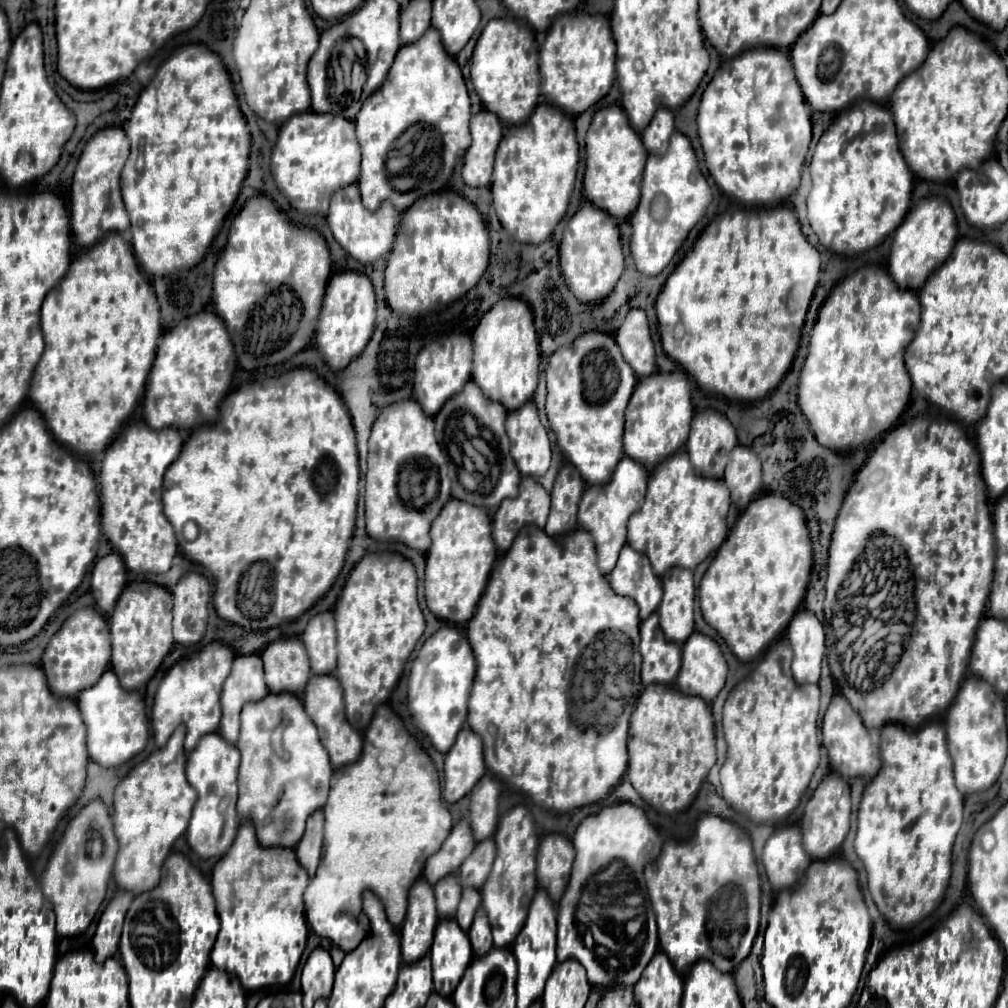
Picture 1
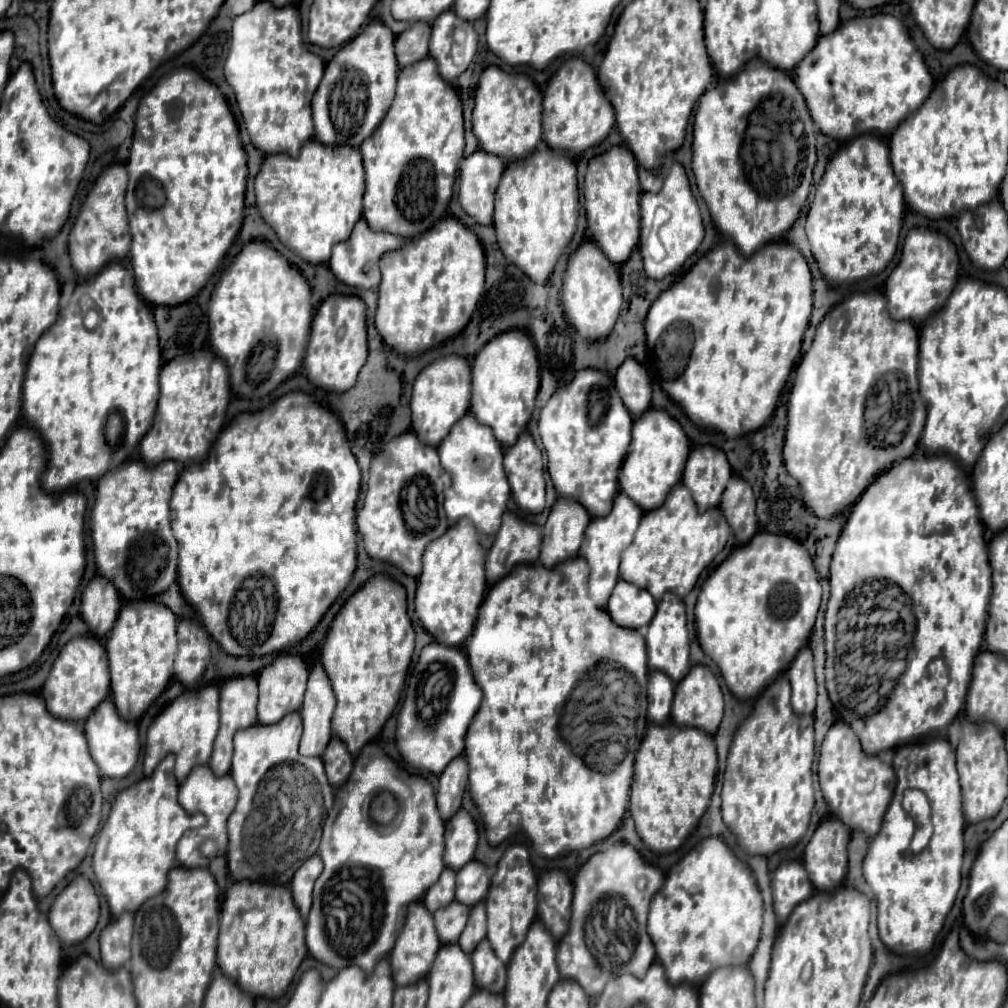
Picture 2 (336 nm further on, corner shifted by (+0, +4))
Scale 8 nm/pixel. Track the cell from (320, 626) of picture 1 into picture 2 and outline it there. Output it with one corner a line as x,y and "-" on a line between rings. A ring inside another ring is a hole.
316,662
310,670
308,690
304,696
304,706
300,708
304,734
300,740
302,756
322,756
328,740
332,738
332,712
336,708
336,696
332,694
332,686
328,682
328,674
320,662

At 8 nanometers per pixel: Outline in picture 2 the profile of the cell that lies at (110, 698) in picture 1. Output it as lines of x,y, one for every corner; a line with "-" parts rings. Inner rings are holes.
106,698
92,710
92,718
84,722
86,738
90,744
90,754
96,760
100,774
108,778
124,778
130,774
130,770
136,766
138,754
140,754
140,742
138,742
138,728
134,722
124,722
120,714
116,714
116,706
112,706
112,700

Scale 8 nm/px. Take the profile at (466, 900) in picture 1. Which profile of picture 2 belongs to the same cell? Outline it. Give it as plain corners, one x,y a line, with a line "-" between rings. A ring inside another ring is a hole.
478,902
470,908
468,926
464,928
464,934
460,936
460,948
470,954
476,944
486,936
486,914
484,914
484,902

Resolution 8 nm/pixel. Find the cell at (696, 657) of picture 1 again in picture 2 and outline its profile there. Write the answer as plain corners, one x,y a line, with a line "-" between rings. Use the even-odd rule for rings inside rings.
692,664
688,674
676,684
672,714
670,714
672,722
678,726
696,726
706,730
708,734
714,734
722,720
722,710
724,710
724,700
716,674
704,664

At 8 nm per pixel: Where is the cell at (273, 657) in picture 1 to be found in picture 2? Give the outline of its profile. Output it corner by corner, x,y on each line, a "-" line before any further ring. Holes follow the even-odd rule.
280,654
272,664
262,668
262,672
258,674
258,686
260,686
258,722
272,724
278,722
284,714
300,710
306,692
306,680
308,680
308,668
298,654

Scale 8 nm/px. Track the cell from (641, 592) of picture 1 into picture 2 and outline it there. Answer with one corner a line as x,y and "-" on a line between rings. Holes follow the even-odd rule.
620,578
608,600
608,614
620,626
642,630
652,622
656,602
646,590
640,590
638,586
632,586
632,582
624,582

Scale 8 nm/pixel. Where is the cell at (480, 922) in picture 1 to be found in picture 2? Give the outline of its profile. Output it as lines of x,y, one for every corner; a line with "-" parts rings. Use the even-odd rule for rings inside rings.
484,938
476,950
470,954
472,966
474,966
474,978
478,988
486,988
490,992
504,992
504,982
506,982
506,964
502,964
490,942

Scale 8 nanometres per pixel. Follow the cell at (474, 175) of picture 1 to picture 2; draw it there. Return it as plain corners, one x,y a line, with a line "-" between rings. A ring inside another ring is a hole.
482,148
472,152
470,156
464,156
460,160
460,204
462,208
478,222
478,224
490,224
492,222
492,212
494,212
494,194
500,182
500,176
506,168
506,160
488,154

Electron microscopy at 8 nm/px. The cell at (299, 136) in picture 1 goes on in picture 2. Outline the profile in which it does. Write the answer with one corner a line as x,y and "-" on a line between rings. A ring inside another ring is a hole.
312,138
304,144
304,150
300,150
296,158
288,158
288,154
270,154
264,158
264,164
254,180
254,188
256,204
266,224
276,230
278,238
286,246
290,246
300,258
312,264
328,262
332,246
346,240
354,224
362,218
364,168
360,152
354,146
324,146
320,140

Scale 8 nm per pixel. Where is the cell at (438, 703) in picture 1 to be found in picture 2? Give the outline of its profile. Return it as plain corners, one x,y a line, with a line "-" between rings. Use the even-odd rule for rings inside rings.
430,642
428,646
422,648
420,658
410,670
406,680
406,696
396,726
396,744
402,758
414,768
440,774
452,758
464,752
464,734
478,708
480,708
480,686
472,682
472,670
468,670
468,660
462,654
462,650
454,646
444,646
440,642

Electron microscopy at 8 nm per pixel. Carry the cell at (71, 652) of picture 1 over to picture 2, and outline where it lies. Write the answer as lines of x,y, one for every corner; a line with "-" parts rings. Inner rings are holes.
90,634
72,638
58,654
40,690
48,712
62,720
86,720
88,714
108,696
108,656
104,646

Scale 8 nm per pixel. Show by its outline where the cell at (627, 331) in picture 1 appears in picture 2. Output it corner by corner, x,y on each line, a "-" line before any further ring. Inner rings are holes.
626,358
624,364
618,368
614,380
624,406
634,418
650,408
650,376
648,370
636,358

